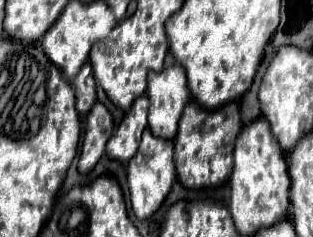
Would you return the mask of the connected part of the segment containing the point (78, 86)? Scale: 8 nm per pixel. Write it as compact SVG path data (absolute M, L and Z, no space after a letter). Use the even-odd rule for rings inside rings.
M85 63L77 73L77 77L73 79L73 89L77 97L77 111L81 115L87 115L91 105L95 103L95 77L89 63Z

